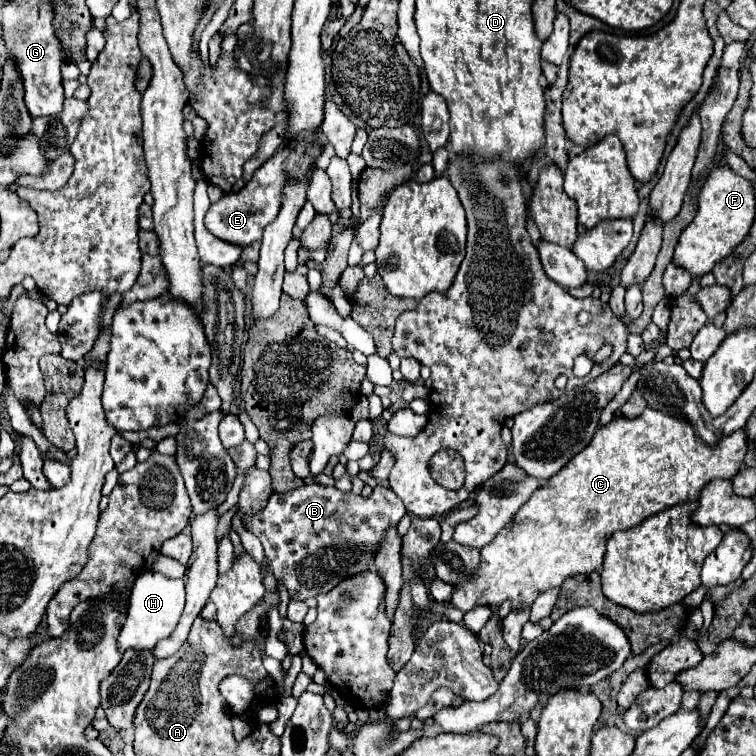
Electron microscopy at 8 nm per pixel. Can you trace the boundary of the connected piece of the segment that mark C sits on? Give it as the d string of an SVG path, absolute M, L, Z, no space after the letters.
M647 408L639 418L633 418L633 420L629 420L629 418L613 418L607 426L601 426L601 428L597 430L597 436L593 436L593 440L589 442L589 448L585 448L585 452L581 452L581 454L577 454L573 460L569 460L569 464L565 464L565 468L563 468L557 476L553 476L545 486L541 486L541 488L537 488L537 490L533 492L533 496L531 496L531 498L521 506L521 510L517 512L511 528L505 528L503 532L497 534L497 538L495 538L491 544L487 544L485 548L481 548L481 564L479 564L477 574L473 574L473 578L471 578L469 582L455 586L451 604L457 606L457 608L461 608L463 612L467 612L467 610L471 610L471 608L475 608L475 606L499 608L501 602L505 602L505 600L511 598L513 610L517 610L517 608L523 608L523 606L533 604L533 600L535 600L539 594L547 592L549 588L561 586L567 576L573 576L573 574L589 574L589 572L599 570L599 568L601 568L601 560L605 558L605 544L607 544L607 540L611 538L613 532L633 528L633 526L641 524L645 518L649 518L649 516L653 516L653 514L659 514L659 512L663 512L665 508L671 508L671 506L675 506L675 504L683 504L683 502L687 502L687 500L699 500L701 490L705 488L705 484L709 484L709 482L715 480L715 478L727 478L727 480L731 480L731 478L741 470L741 466L745 464L745 462L743 462L745 452L747 452L747 432L745 432L745 428L739 430L739 432L733 432L733 434L729 434L729 436L725 436L725 438L721 438L715 446L711 446L711 444L705 444L705 440L697 440L697 432L695 432L693 424L691 424L689 420L683 420L683 416L669 416L669 414L659 412L659 410L655 410L655 408Z

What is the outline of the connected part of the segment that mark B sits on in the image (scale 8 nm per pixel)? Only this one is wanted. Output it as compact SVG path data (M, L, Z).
M311 482L293 492L271 494L259 514L245 518L245 528L261 540L271 572L285 582L289 596L305 600L329 592L353 574L365 572L377 554L383 530L397 526L405 512L401 498L381 484L373 488L371 496L363 497Z

